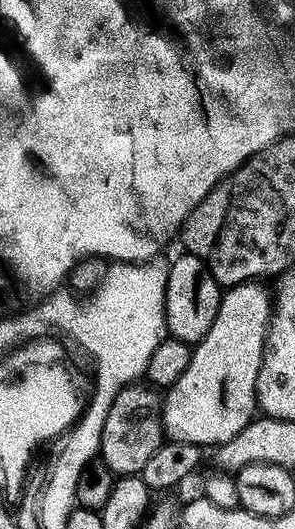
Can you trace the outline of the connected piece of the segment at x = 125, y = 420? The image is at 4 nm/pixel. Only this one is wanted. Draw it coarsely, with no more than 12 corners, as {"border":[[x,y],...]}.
{"border":[[120,388],[104,417],[100,461],[139,474],[164,442],[159,392]]}

